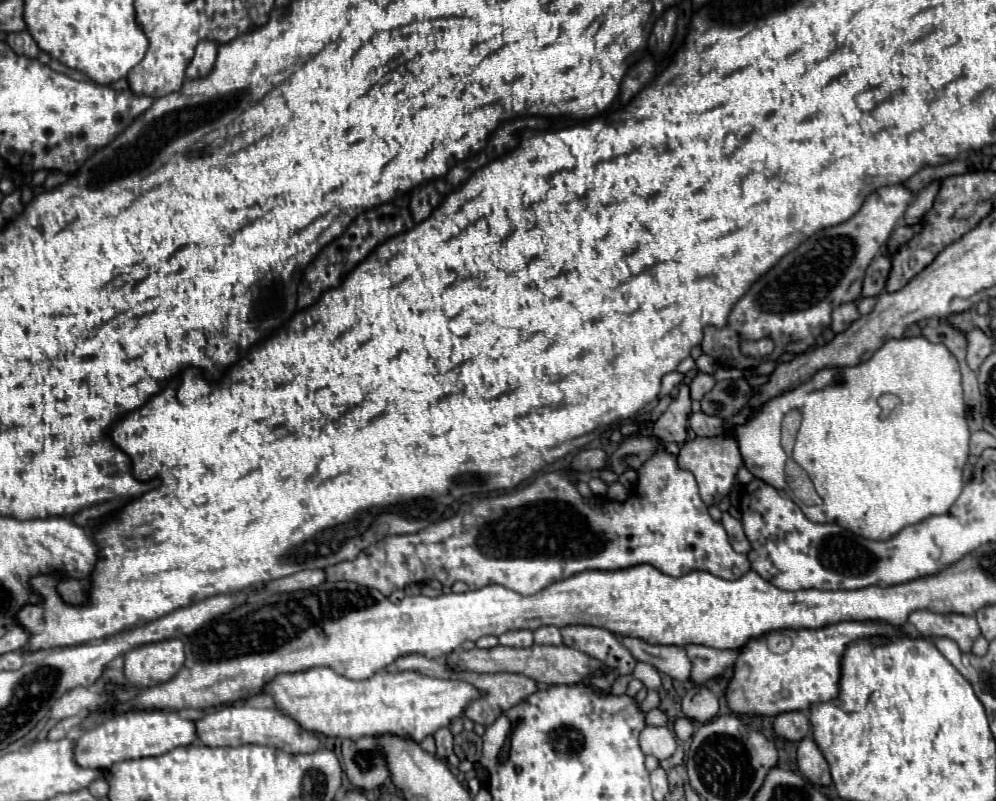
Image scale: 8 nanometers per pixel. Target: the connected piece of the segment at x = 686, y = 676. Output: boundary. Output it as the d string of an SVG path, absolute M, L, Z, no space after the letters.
M622 638L622 644L632 652L636 660L642 660L650 666L654 666L658 672L668 674L670 678L678 682L690 680L692 674L692 662L688 662L688 656L684 654L684 648L680 646L652 646L638 638Z

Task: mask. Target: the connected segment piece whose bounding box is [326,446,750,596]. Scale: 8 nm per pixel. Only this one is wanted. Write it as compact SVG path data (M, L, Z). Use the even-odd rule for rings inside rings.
M664 446L658 448L654 458L642 464L642 468L638 470L640 492L636 492L624 502L612 502L604 496L596 496L594 500L582 498L574 482L576 480L566 470L542 474L524 488L496 498L486 498L490 506L482 504L476 508L476 516L486 518L482 526L464 528L462 514L456 514L454 518L434 522L416 534L388 536L368 546L368 550L362 550L356 560L340 562L326 568L326 578L330 582L356 582L360 586L380 590L384 596L390 596L394 590L400 590L406 584L420 584L432 578L438 578L444 586L452 586L456 580L462 580L472 590L476 590L490 582L496 582L510 590L516 590L518 594L536 594L544 586L584 570L618 570L636 564L658 566L660 572L672 576L688 574L692 570L706 570L726 580L740 578L750 570L746 554L738 554L732 550L726 530L708 514L706 504L698 496L694 476L686 470L680 470L676 464L676 456L666 454Z

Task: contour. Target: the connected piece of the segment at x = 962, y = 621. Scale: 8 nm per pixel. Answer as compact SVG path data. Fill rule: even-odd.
M916 610L908 616L908 624L912 624L922 636L946 636L954 640L962 652L970 652L974 640L980 636L980 626L974 616L964 614L934 614L930 610Z

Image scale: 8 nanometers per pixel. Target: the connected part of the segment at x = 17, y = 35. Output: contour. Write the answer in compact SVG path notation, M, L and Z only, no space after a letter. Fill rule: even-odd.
M26 30L8 34L6 42L8 42L8 46L10 46L16 54L26 56L26 58L36 58L36 56L38 56L38 52L40 52L40 50L38 50L38 46L36 46L36 42L32 40L32 36L30 36Z

